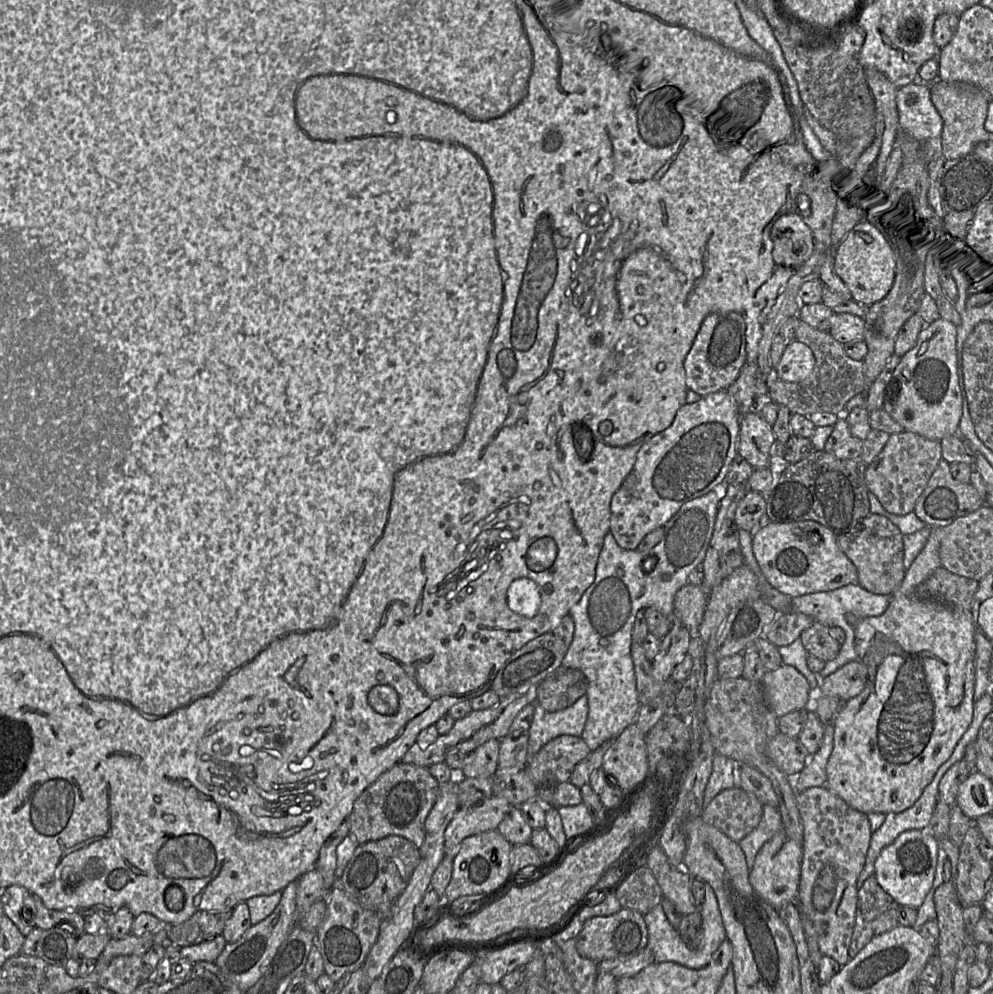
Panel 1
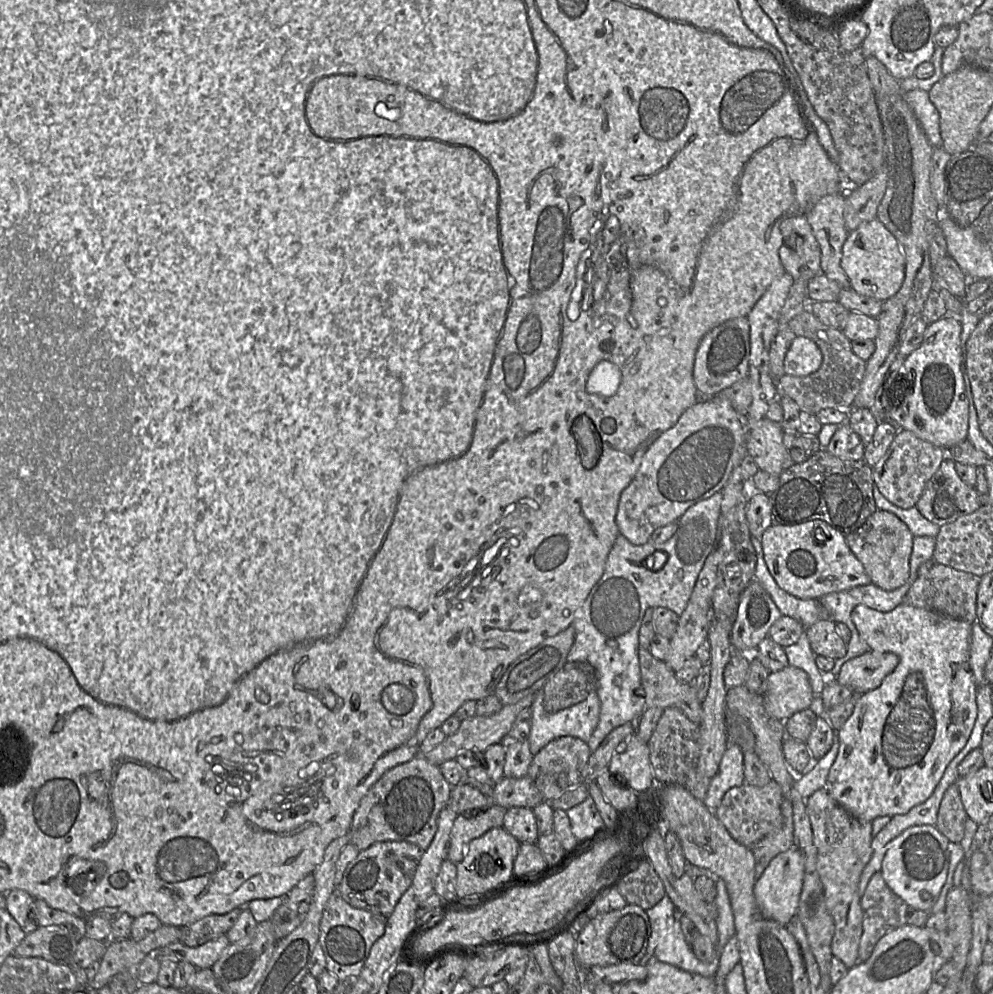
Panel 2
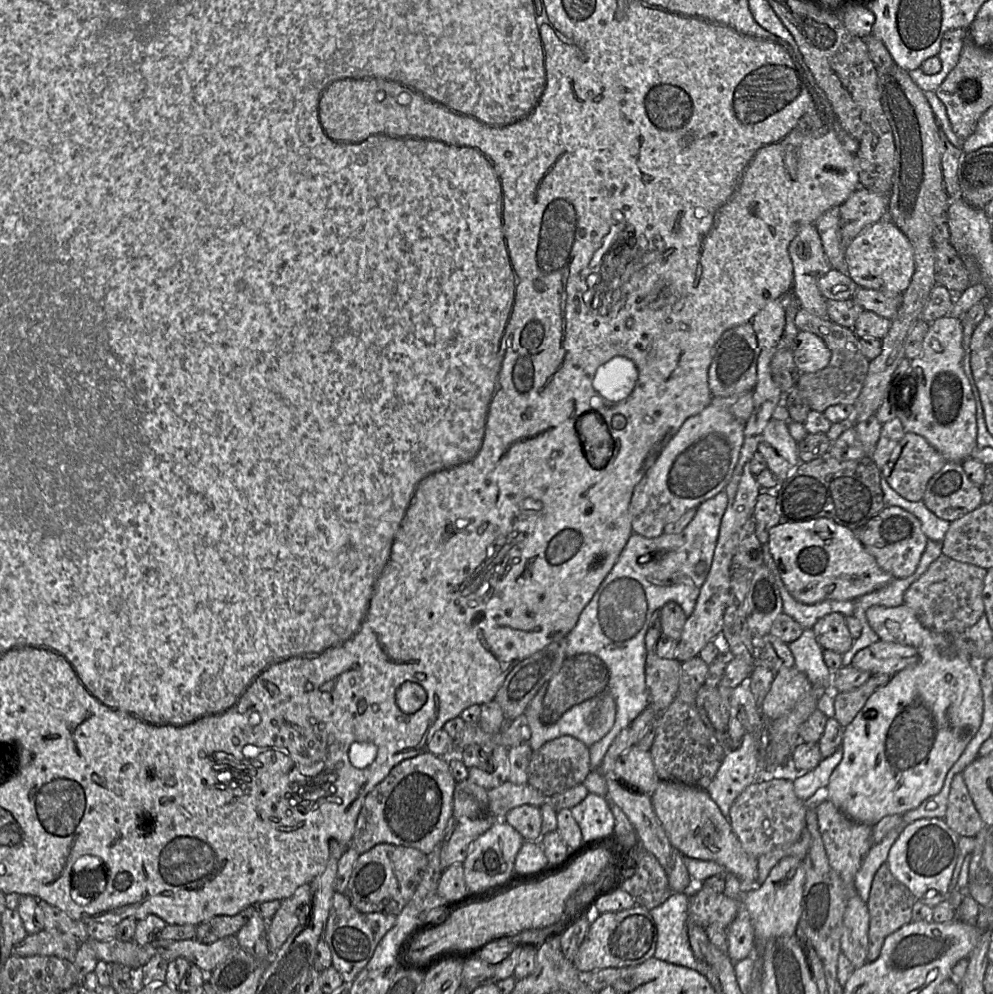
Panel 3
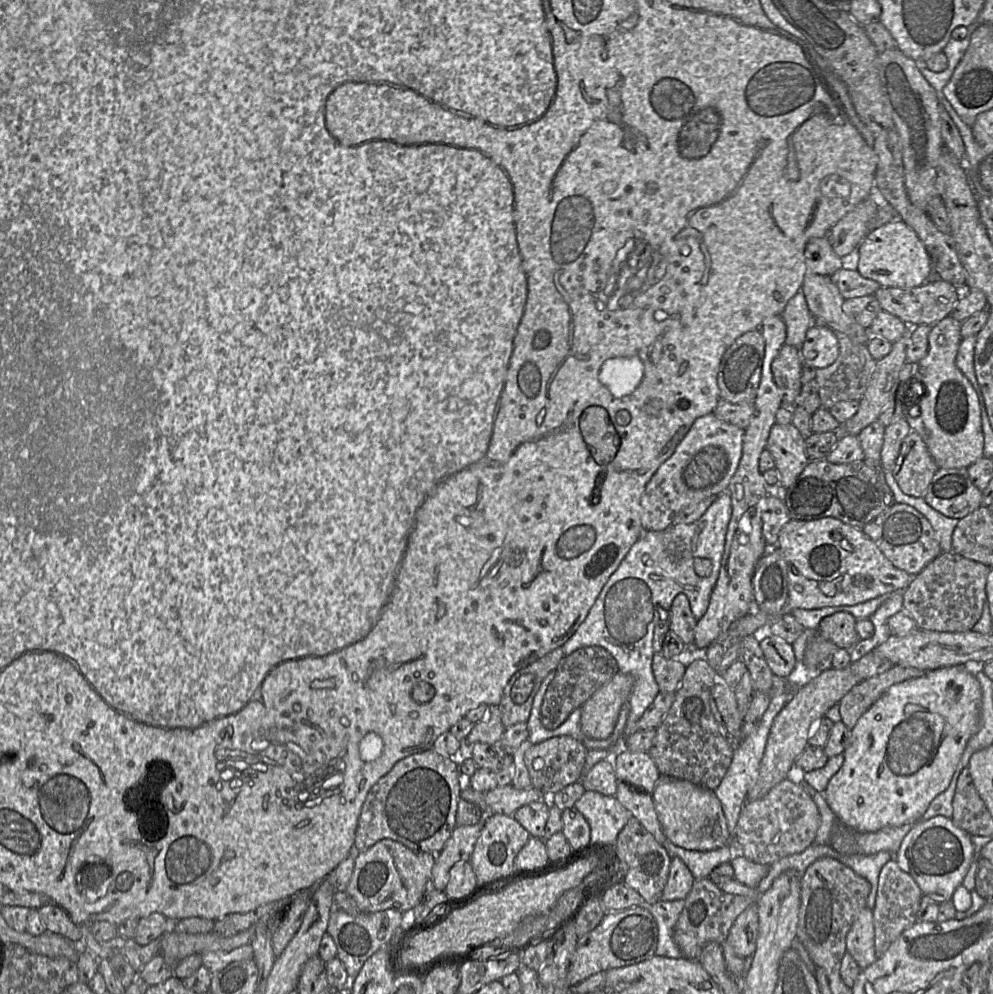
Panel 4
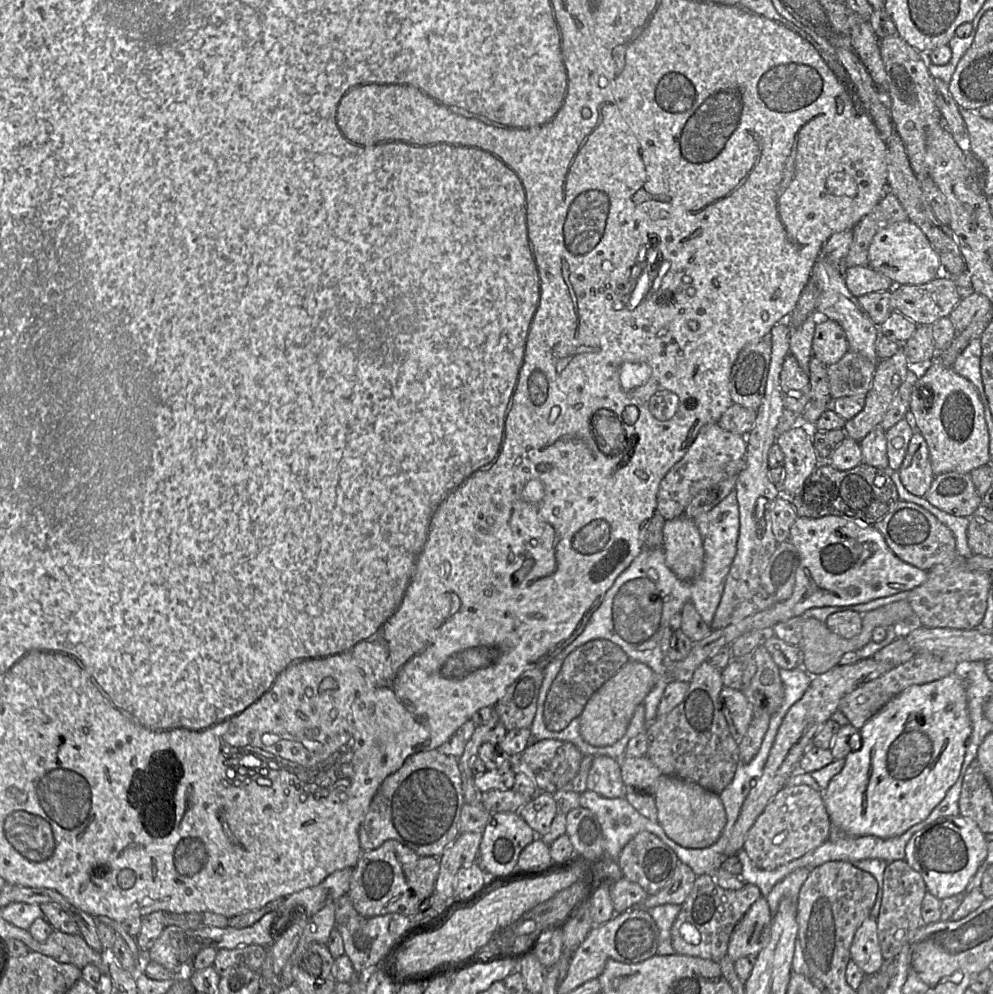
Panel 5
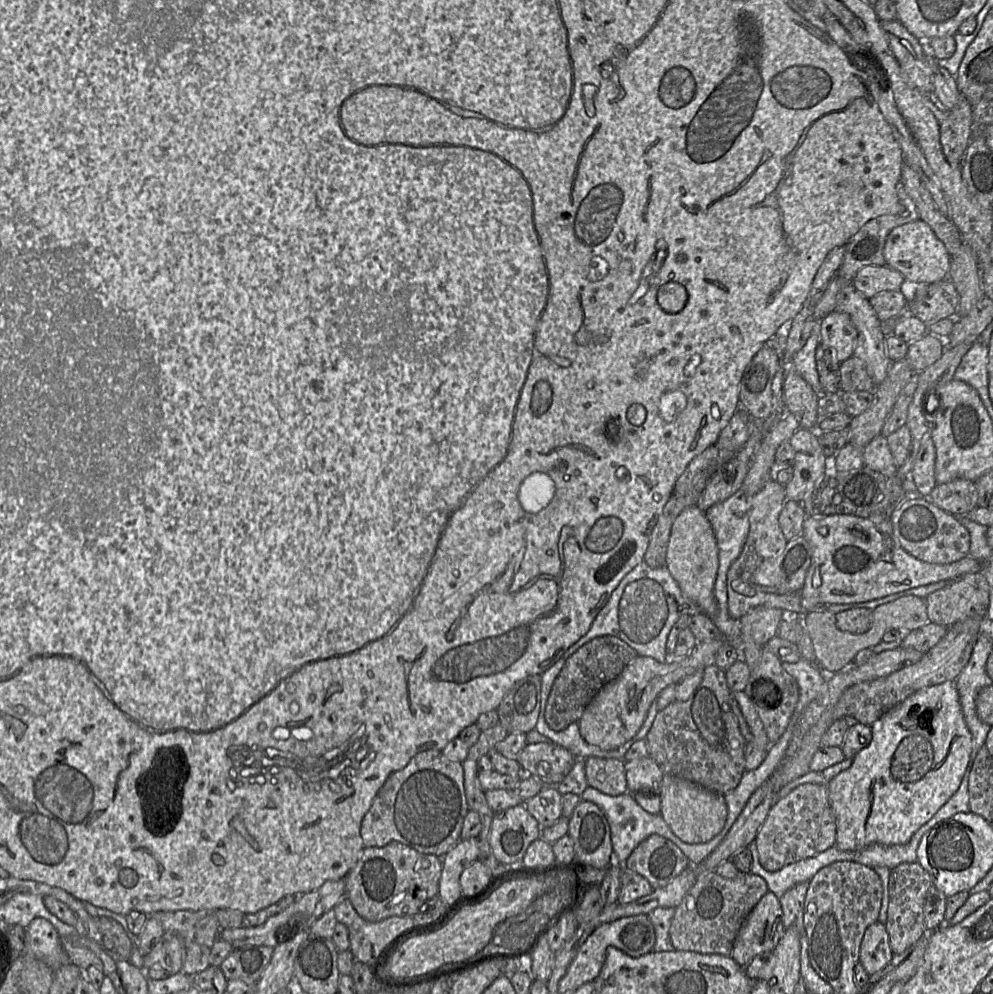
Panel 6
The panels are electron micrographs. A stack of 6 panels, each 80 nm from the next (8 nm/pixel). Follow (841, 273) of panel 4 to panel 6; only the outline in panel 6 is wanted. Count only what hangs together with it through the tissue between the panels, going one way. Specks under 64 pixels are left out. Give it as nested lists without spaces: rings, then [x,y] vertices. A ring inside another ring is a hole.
[[[869,265],[858,271],[852,285],[863,296],[870,299],[884,291],[900,290],[905,281],[899,271],[887,265]]]

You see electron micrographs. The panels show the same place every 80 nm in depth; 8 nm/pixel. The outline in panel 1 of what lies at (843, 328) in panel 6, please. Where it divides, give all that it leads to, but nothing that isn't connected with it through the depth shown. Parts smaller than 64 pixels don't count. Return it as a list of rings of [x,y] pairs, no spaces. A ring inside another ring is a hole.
[[[794,339],[784,350],[773,372],[778,379],[795,383],[806,379],[814,366],[815,356],[811,348]]]

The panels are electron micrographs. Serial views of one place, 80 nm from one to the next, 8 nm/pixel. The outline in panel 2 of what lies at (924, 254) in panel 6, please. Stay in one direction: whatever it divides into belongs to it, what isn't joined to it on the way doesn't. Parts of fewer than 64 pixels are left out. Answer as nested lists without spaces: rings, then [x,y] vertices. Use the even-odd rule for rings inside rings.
[[[878,219],[863,222],[858,228],[848,233],[842,247],[841,267],[847,275],[850,288],[858,294],[884,302],[895,295],[905,277],[905,256],[895,236]]]

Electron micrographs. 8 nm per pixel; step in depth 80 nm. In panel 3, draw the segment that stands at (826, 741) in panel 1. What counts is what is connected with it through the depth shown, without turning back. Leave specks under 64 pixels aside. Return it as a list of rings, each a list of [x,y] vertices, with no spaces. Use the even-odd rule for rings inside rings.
[[[839,747],[834,754],[823,759],[816,768],[804,776],[793,781],[795,795],[807,802],[813,795],[825,793],[829,778],[842,759],[842,748]]]

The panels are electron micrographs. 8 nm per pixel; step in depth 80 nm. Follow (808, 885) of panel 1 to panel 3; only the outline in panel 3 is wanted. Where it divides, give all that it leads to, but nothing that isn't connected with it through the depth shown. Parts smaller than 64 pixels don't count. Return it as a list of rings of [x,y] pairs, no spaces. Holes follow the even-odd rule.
[[[826,798],[817,803],[815,811],[830,866],[845,885],[852,884],[855,887],[855,875],[872,847],[872,826],[852,820]],[[853,895],[846,907],[841,936],[841,953],[855,968],[867,963],[870,915],[867,904],[859,895]]]

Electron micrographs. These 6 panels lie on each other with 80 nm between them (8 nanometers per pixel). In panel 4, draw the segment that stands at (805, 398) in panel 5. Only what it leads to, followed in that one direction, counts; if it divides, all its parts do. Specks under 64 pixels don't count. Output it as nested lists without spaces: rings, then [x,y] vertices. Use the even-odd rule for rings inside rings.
[[[784,344],[771,364],[774,381],[783,394],[783,405],[794,407],[795,400],[802,390],[803,369],[799,350]]]

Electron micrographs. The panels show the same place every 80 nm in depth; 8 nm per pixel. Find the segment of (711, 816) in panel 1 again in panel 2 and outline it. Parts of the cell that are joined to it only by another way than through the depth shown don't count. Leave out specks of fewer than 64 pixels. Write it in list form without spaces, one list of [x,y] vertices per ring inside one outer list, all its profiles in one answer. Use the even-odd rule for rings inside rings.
[[[774,780],[763,787],[743,784],[731,788],[725,793],[714,814],[736,842],[751,849],[764,837],[776,833],[782,828],[781,805],[783,800],[782,790]]]

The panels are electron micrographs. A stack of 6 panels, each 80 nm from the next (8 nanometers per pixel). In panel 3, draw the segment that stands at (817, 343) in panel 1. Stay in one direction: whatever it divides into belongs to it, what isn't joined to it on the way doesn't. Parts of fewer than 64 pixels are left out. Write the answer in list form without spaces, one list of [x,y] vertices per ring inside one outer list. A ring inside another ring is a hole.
[[[802,308],[795,316],[795,327],[799,332],[811,332],[820,337],[831,351],[830,362],[825,368],[813,373],[798,373],[796,376],[795,388],[800,391],[810,409],[824,412],[833,405],[854,404],[862,390],[870,361],[861,352],[859,337],[853,329],[823,319]]]

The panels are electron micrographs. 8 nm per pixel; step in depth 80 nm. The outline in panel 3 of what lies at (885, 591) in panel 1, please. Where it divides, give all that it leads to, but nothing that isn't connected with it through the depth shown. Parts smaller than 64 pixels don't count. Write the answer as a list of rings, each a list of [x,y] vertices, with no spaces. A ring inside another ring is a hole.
[[[887,506],[865,525],[853,531],[864,548],[875,557],[880,568],[894,579],[903,579],[915,572],[928,542],[920,520],[897,506]]]

